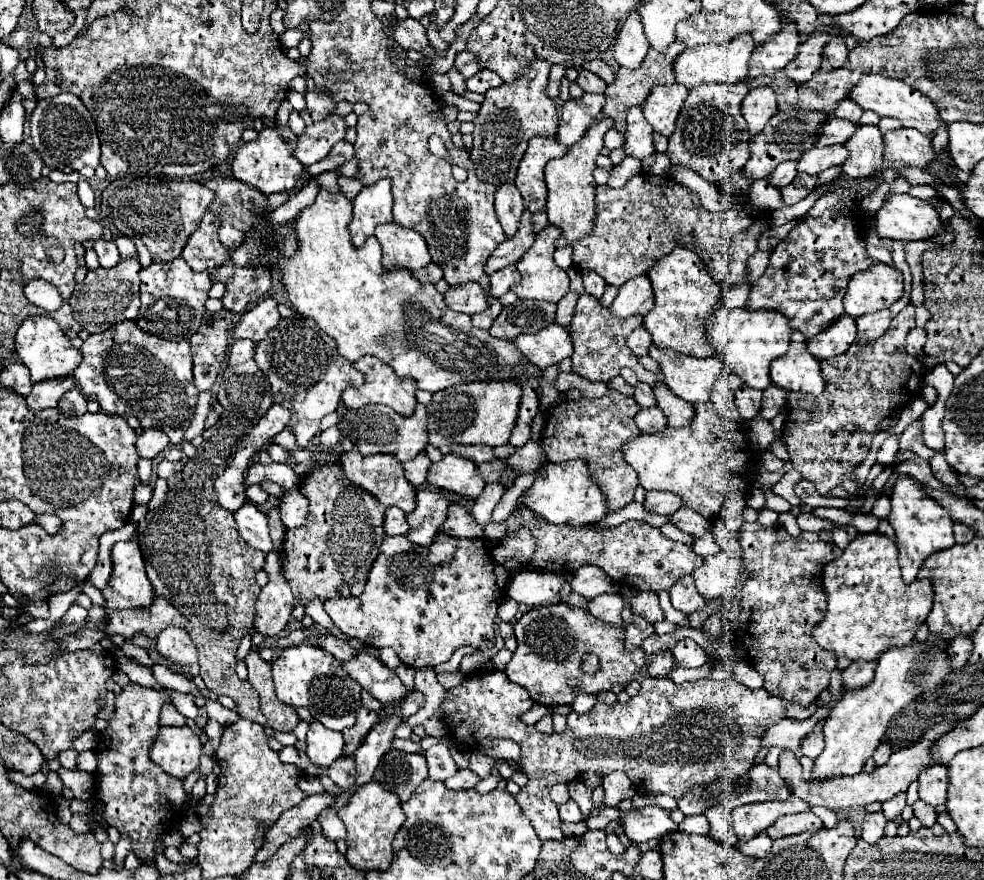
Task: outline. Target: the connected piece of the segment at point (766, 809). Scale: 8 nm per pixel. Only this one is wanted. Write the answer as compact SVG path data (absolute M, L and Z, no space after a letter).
M790 796L788 800L782 802L774 800L774 802L750 803L734 808L728 814L734 830L734 840L732 842L728 840L726 844L736 846L734 842L746 842L756 834L760 834L762 830L770 828L780 816L790 812L802 812L802 810L808 810L808 806L796 796Z

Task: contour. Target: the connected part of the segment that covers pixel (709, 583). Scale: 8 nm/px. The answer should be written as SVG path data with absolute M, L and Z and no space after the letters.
M718 552L704 558L704 566L694 570L696 588L704 598L714 598L730 590L742 572L742 564L734 552Z

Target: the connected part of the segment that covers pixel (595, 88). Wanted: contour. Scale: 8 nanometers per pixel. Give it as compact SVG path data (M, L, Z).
M582 70L582 72L578 74L576 84L578 84L584 92L600 92L600 94L602 94L602 90L606 90L606 82L604 82L602 78L598 78L596 74L588 72L588 70Z

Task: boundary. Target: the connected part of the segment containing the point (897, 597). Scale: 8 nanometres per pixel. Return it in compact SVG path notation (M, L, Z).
M858 534L844 554L824 568L826 614L814 628L814 640L848 660L876 660L890 646L906 646L932 610L932 586L926 580L904 584L896 544L882 534Z

